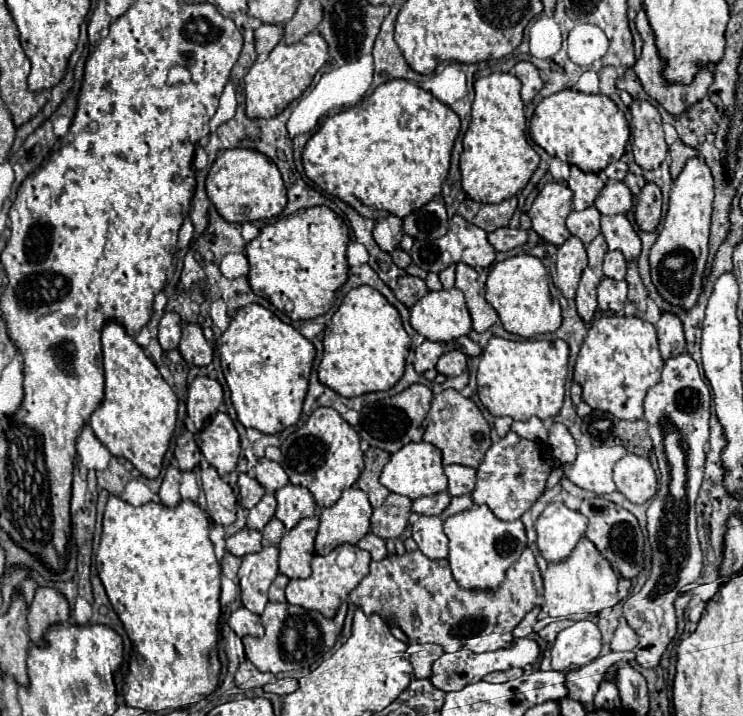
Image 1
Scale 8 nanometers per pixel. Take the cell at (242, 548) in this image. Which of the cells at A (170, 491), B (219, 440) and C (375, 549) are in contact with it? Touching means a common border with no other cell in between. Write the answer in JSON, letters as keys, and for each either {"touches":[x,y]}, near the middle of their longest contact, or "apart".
{"A":"apart","B":"apart","C":"apart"}

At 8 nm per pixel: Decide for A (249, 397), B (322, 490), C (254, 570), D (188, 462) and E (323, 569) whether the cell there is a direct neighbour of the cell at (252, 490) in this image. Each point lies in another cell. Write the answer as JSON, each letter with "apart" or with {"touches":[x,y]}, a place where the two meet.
{"A":"apart","B":"apart","C":"apart","D":"apart","E":"apart"}

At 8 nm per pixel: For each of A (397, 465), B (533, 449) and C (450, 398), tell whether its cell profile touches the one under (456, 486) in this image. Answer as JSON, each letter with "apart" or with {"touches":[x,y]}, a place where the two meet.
{"A":{"touches":[446,477]},"B":{"touches":[475,481]},"C":{"touches":[461,464]}}

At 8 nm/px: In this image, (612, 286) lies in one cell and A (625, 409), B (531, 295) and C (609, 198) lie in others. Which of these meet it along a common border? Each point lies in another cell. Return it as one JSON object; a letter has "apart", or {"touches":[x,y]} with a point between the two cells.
{"A":{"touches":[610,313]},"B":"apart","C":"apart"}

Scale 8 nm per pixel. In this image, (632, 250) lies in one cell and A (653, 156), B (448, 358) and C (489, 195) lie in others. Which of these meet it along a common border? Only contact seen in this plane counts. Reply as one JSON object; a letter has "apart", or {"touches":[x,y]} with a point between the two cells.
{"A":"apart","B":"apart","C":"apart"}

